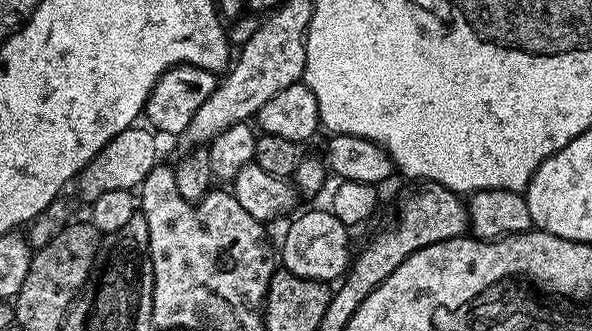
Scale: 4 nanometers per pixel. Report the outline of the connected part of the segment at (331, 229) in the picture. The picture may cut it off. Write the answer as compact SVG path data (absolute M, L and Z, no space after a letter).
M316 208L313 212L304 212L289 226L284 241L278 244L279 263L280 260L284 263L281 264L283 271L296 274L298 278L325 282L339 281L350 265L348 234L350 228L343 225L332 211Z

